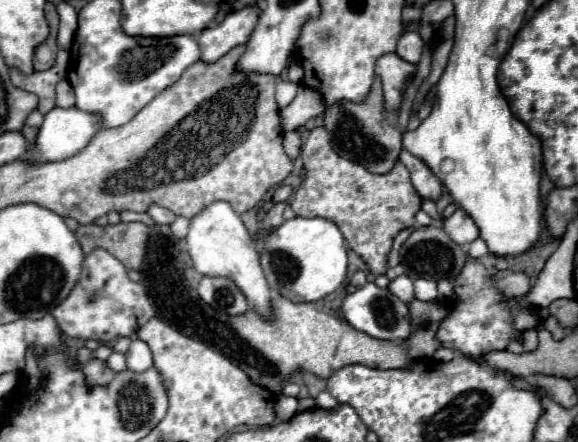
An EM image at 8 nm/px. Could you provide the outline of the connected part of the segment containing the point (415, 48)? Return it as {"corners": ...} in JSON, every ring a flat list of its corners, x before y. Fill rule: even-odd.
{"corners":[[417,22,411,24,403,36,399,38,399,44,397,44,397,56,401,56,403,60,407,62,413,62,417,64,419,58,421,58,421,52,423,52,423,40,417,32]]}

